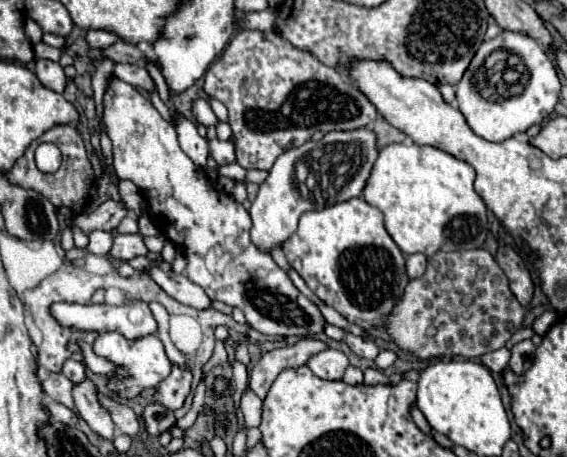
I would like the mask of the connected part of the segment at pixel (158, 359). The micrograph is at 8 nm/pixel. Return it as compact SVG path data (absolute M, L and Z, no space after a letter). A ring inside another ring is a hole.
M101 333L93 345L93 351L97 355L113 361L119 367L107 387L127 399L139 395L141 389L145 389L145 387L157 387L171 373L171 367L173 367L171 361L167 359L165 347L157 335L145 335L141 339L129 341L121 333Z

